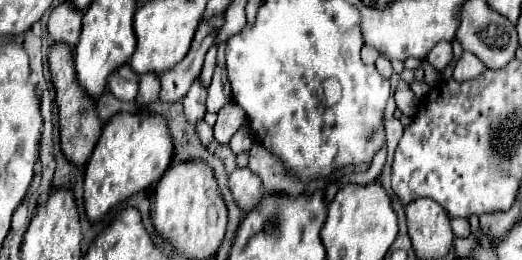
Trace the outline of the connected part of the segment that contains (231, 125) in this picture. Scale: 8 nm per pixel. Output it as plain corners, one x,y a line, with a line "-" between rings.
230,101
220,113
218,113
218,121
214,125
214,137
218,143
230,143
232,135
242,127
244,123
244,113
242,109

